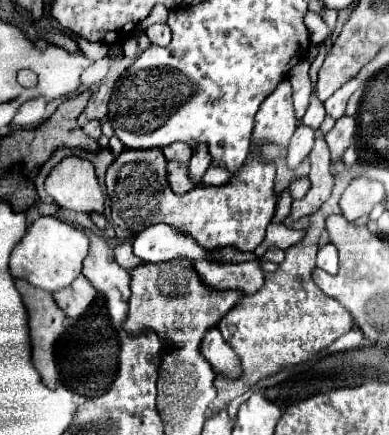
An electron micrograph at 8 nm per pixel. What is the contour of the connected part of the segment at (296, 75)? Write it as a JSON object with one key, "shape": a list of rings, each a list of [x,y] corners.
{"shape":[[[300,61],[288,73],[288,81],[292,83],[292,89],[294,89],[294,107],[296,107],[298,119],[304,115],[304,111],[308,107],[308,97],[310,97],[310,91],[312,91],[312,81],[310,81],[308,69],[310,69],[310,63]]]}

